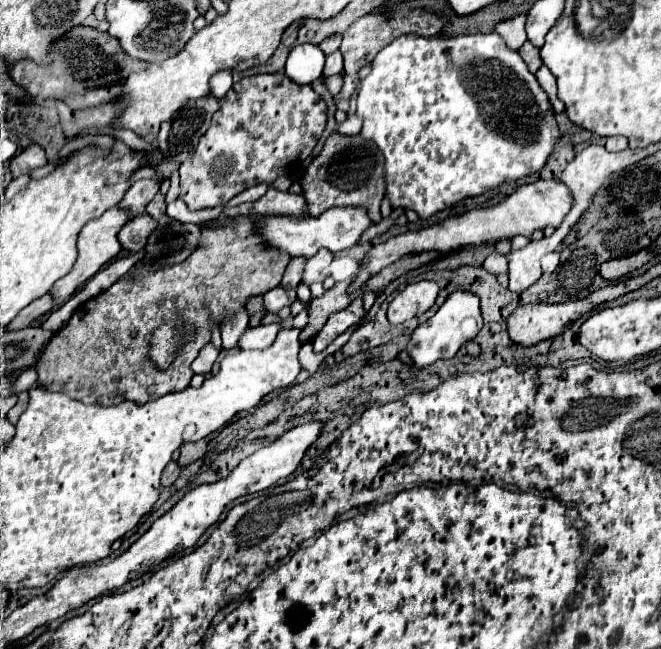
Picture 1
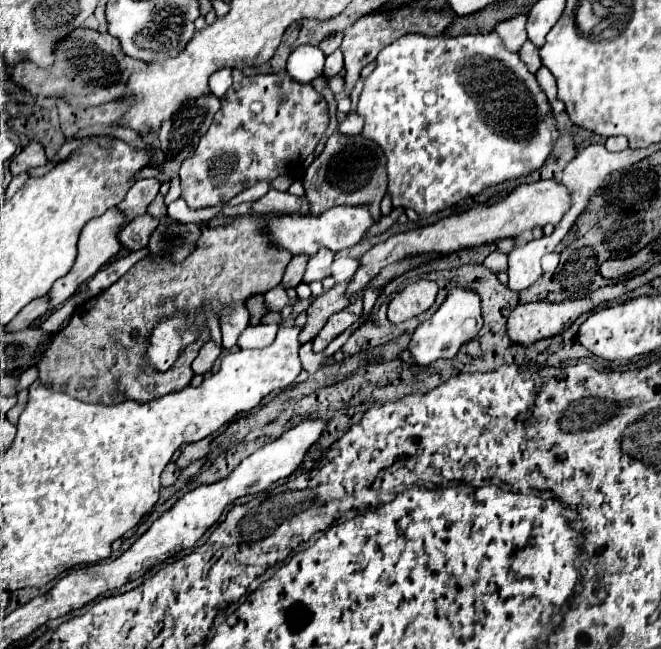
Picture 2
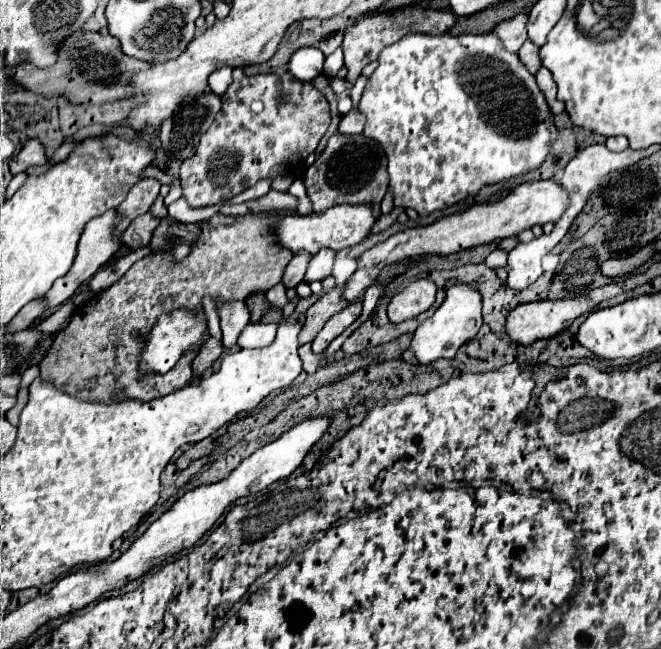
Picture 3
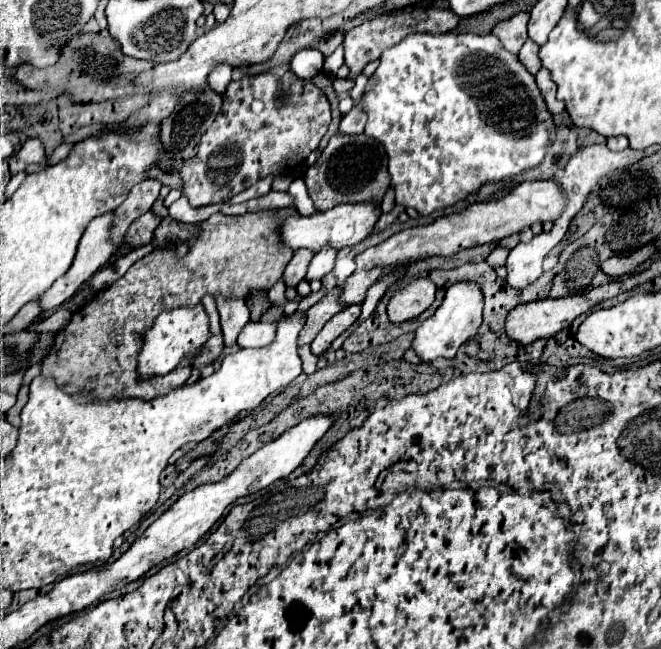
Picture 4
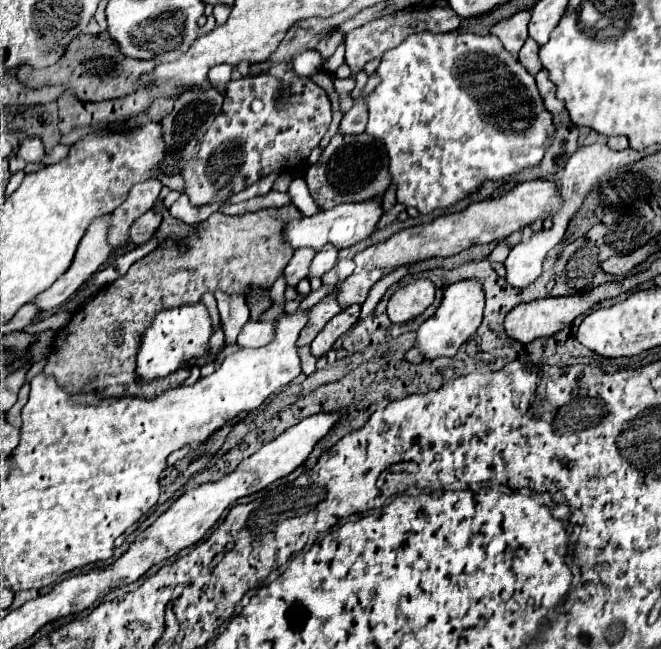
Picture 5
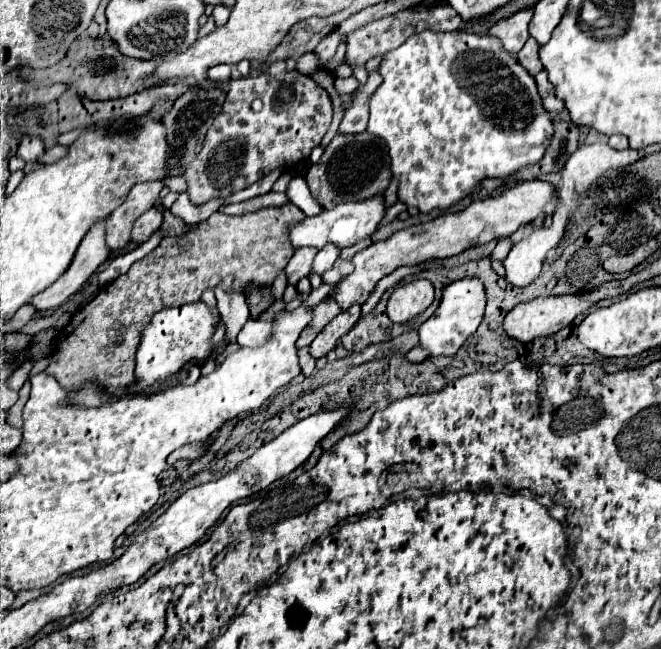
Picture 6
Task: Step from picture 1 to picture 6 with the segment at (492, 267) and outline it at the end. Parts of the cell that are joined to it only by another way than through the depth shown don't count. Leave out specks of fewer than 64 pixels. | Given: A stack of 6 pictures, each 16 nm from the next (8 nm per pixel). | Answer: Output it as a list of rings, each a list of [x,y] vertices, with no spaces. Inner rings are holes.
[[[500,240],[500,242],[496,244],[496,248],[494,248],[494,252],[490,254],[490,260],[492,260],[492,262],[504,262],[506,256],[508,256],[508,252],[510,252],[510,248],[512,248],[510,240]]]

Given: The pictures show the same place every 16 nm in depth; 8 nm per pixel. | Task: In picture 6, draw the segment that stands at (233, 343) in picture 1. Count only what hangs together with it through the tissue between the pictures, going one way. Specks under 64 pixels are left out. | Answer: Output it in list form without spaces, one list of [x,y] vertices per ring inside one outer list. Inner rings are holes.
[[[216,288],[216,300],[218,300],[220,318],[226,326],[226,340],[232,344],[232,342],[236,342],[238,332],[250,318],[246,298],[244,298],[244,294],[224,292],[222,288]]]

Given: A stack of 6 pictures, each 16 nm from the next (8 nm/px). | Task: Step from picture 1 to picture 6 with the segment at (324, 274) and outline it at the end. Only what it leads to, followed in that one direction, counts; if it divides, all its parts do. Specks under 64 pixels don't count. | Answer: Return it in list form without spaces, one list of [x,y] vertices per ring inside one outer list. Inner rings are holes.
[[[326,244],[326,246],[324,246],[324,248],[322,248],[318,254],[316,254],[316,258],[314,258],[314,262],[312,262],[310,276],[312,276],[312,274],[322,276],[324,272],[328,272],[328,270],[334,266],[334,262],[336,262],[338,254],[340,254],[340,250],[338,250],[336,246]]]

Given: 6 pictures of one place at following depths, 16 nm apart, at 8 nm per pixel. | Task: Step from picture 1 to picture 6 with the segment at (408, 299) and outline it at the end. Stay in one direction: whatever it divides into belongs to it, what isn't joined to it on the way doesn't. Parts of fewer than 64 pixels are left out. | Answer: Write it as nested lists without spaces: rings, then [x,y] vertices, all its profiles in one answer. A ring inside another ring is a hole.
[[[414,280],[398,288],[388,300],[388,316],[392,322],[408,322],[422,314],[434,302],[434,284],[430,280]]]

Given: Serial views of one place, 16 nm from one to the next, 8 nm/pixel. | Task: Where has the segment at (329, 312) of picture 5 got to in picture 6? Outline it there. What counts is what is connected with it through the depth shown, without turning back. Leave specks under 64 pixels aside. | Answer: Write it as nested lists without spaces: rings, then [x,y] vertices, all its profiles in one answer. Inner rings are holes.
[[[332,294],[326,296],[320,304],[316,304],[316,306],[312,308],[312,320],[310,320],[310,324],[302,330],[296,346],[298,346],[298,348],[308,346],[308,344],[314,340],[314,336],[316,336],[338,312],[342,312],[342,308],[336,304],[336,300],[334,300]]]

